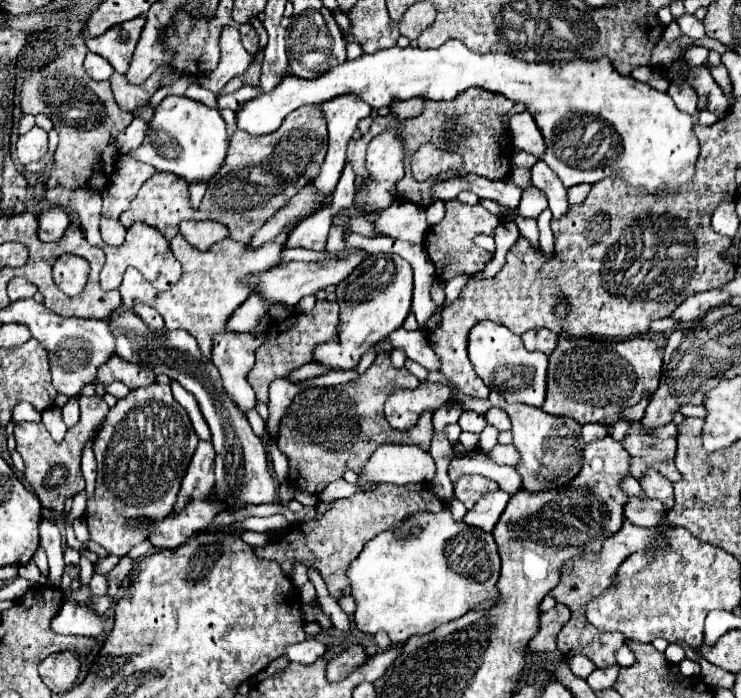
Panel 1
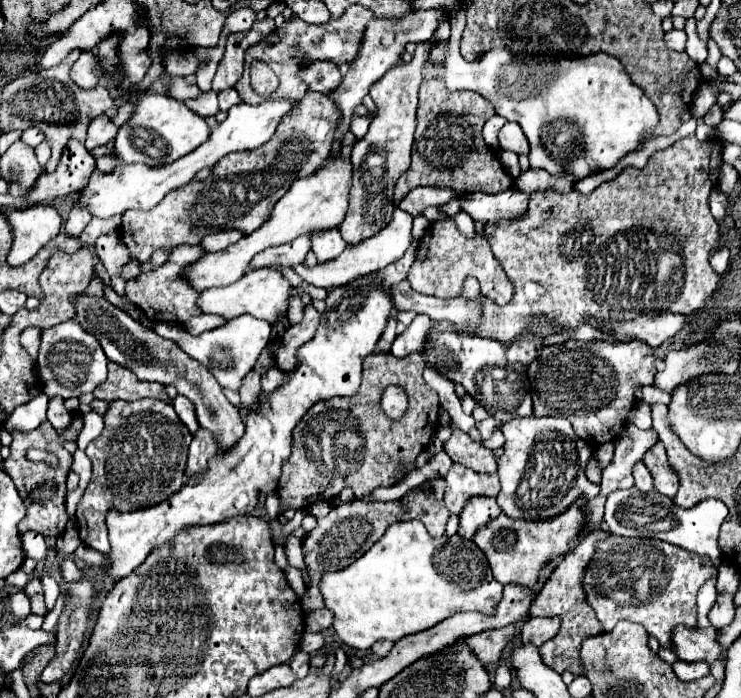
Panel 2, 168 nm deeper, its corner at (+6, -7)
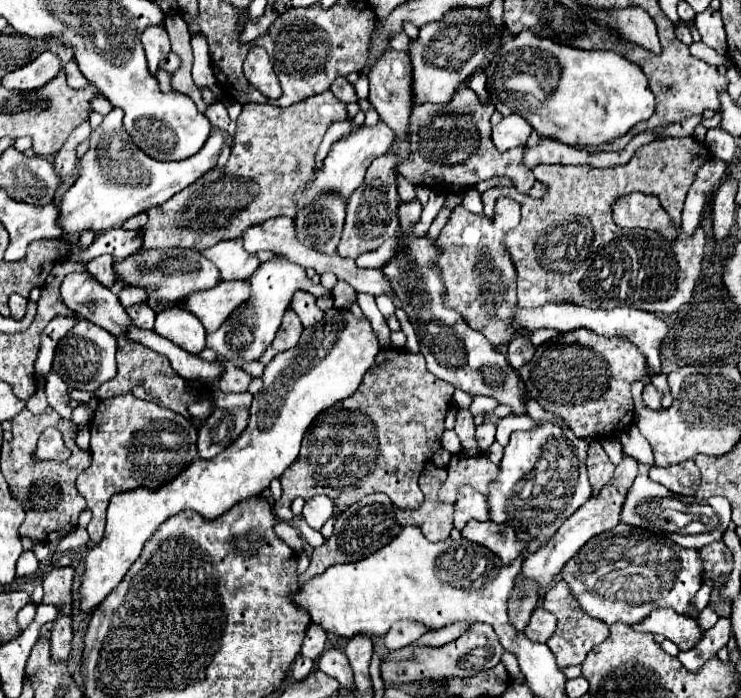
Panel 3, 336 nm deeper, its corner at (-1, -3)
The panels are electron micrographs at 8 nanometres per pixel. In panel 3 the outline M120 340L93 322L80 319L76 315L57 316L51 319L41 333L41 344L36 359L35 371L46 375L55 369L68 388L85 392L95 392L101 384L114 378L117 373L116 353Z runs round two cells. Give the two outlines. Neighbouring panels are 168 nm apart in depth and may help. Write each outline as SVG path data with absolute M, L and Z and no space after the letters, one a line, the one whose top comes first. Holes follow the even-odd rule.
M76 315L69 317L57 316L51 319L46 328L43 329L40 350L35 366L33 366L39 375L46 375L52 370L52 362L60 340L73 330L78 319Z
M79 318L73 330L60 340L52 369L61 375L68 388L94 393L101 384L114 378L117 373L116 353L119 344L120 340L107 330Z

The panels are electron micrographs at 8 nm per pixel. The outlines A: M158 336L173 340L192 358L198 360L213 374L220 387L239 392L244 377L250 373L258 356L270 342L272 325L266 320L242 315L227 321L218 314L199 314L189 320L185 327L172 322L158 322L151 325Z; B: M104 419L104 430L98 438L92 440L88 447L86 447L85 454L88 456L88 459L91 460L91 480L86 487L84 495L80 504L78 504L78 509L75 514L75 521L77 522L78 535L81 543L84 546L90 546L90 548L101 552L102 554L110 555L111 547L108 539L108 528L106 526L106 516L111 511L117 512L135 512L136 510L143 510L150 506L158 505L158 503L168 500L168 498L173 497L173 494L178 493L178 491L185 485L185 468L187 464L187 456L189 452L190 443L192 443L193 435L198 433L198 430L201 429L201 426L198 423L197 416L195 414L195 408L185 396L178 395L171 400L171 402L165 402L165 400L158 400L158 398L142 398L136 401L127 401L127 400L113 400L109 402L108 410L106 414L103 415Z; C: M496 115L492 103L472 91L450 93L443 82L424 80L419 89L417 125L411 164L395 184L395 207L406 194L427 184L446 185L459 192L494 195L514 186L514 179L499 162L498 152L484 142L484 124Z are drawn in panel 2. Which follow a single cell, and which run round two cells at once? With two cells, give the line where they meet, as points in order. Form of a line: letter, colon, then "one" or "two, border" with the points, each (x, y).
A: two, border (227, 321), (224, 325), (197, 335), (193, 335), (184, 328)
B: two, border (171, 402), (171, 406), (181, 422), (193, 434)
C: one

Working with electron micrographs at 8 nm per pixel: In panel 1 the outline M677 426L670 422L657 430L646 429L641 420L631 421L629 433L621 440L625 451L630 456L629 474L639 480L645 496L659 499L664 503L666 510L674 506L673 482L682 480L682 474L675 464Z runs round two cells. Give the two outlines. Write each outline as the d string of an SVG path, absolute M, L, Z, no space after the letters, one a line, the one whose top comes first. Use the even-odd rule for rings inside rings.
M641 420L631 421L629 433L621 440L630 456L629 474L640 480L648 468L655 468L671 482L682 480L675 464L676 438L673 422L654 430L643 427Z
M648 468L639 483L645 496L661 500L666 510L672 510L674 506L673 482L666 479L655 468Z

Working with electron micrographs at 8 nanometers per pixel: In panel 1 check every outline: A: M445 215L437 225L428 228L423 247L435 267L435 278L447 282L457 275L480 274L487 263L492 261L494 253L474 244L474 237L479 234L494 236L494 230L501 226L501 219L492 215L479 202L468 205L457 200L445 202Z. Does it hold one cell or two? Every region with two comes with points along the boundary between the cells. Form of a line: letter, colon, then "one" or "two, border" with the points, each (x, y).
A: one

